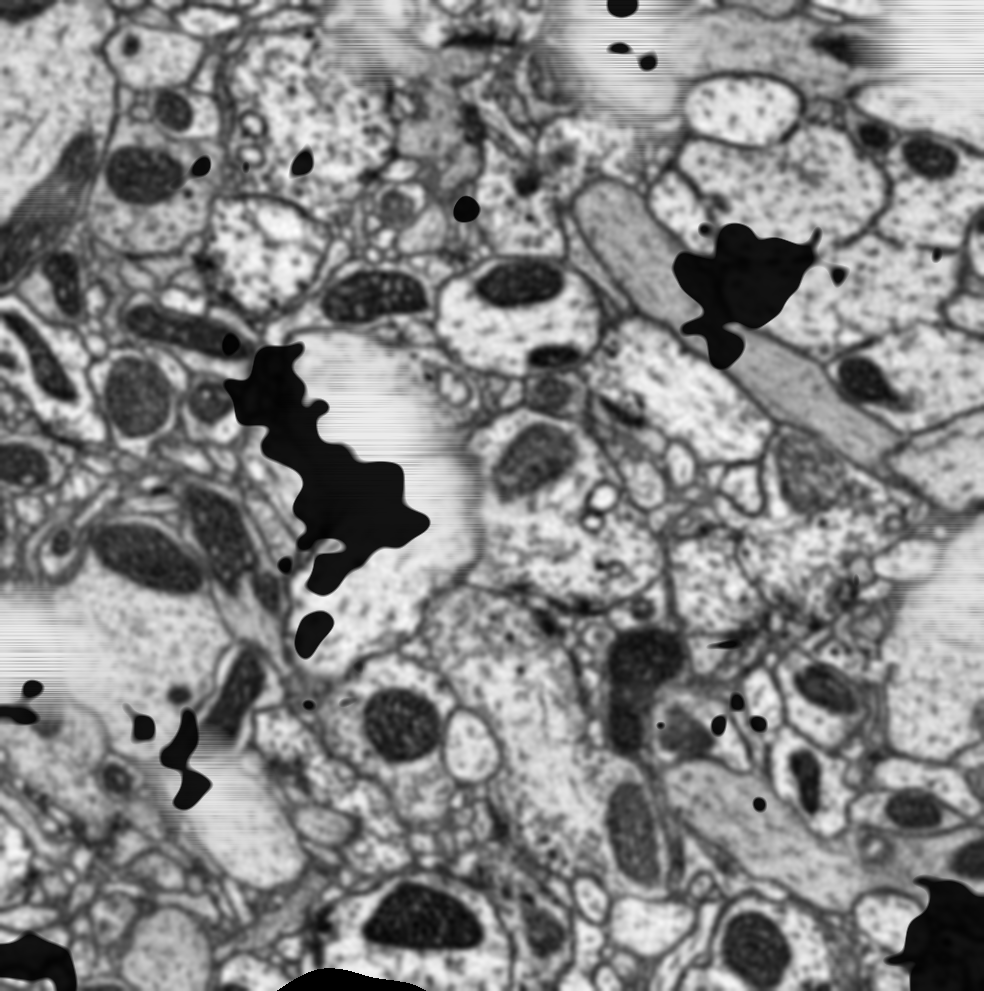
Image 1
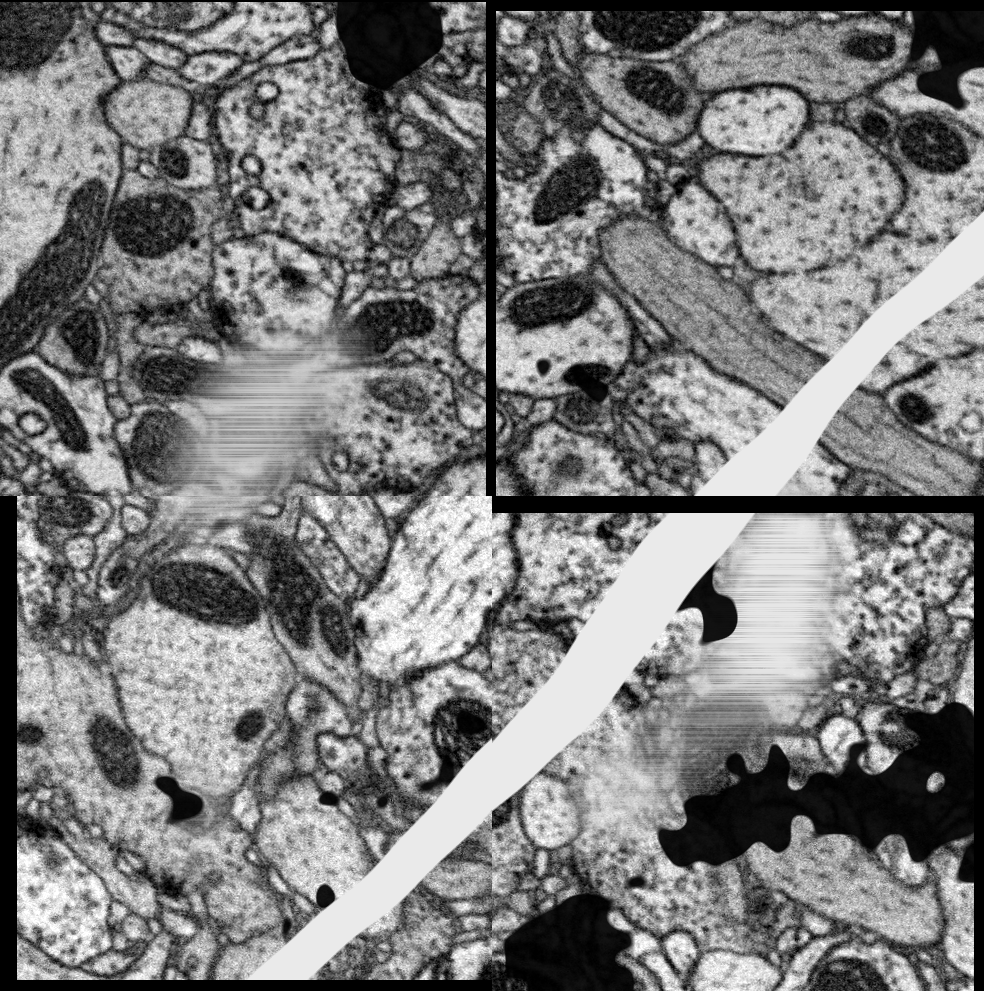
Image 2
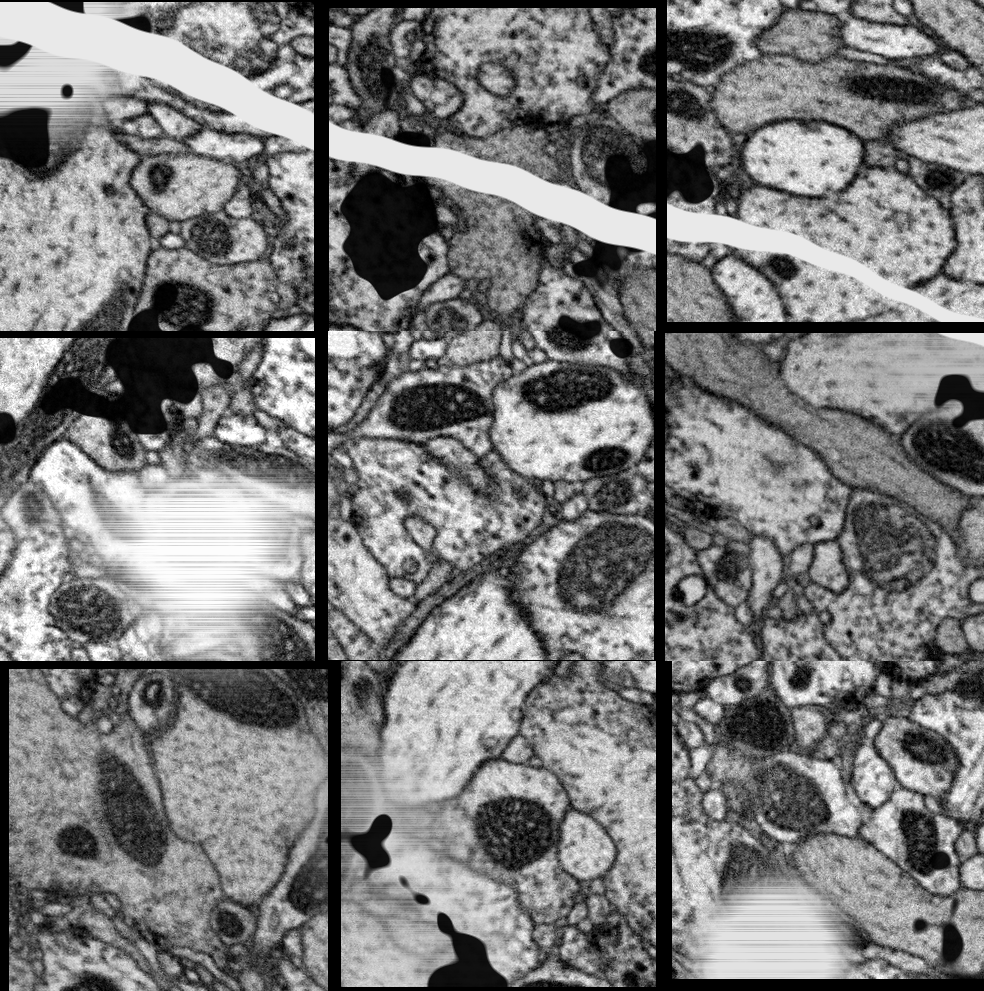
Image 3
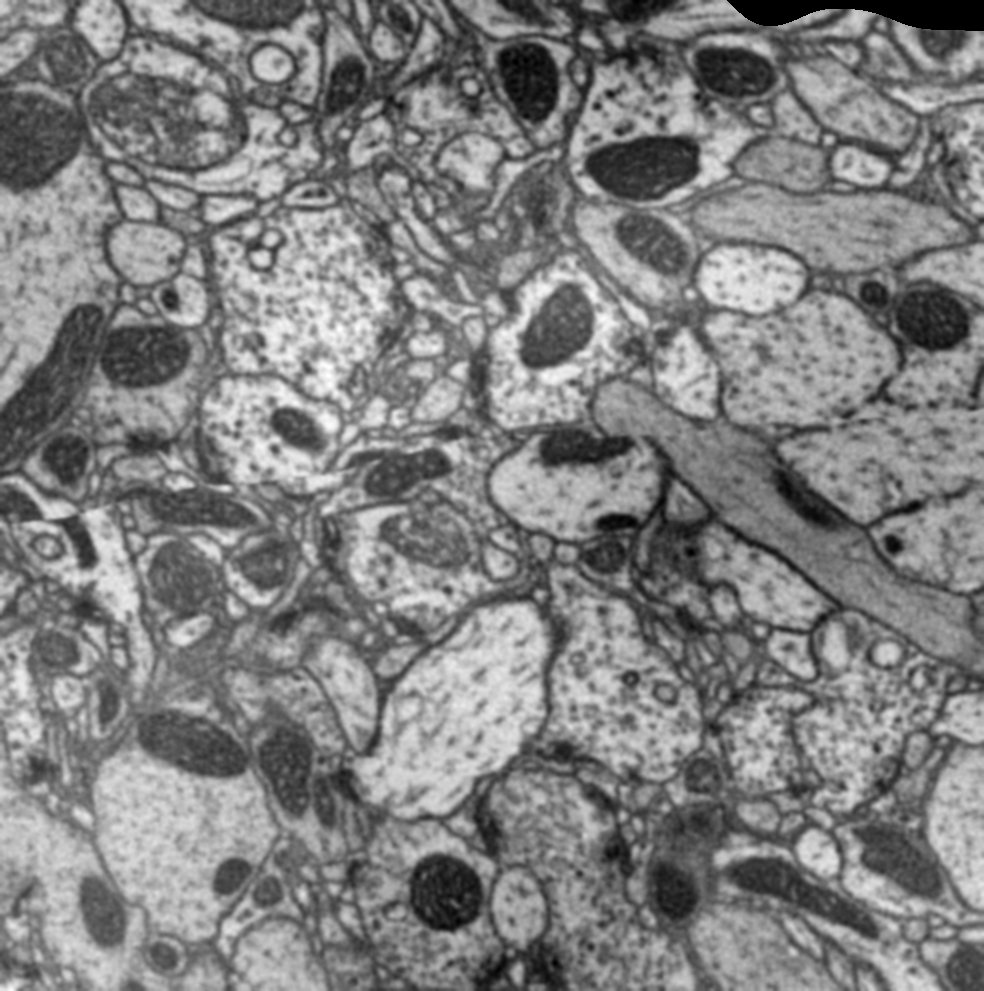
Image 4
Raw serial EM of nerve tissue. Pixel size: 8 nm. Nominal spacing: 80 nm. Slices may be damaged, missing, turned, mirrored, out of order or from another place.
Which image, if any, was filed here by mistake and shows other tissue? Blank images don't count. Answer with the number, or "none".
none

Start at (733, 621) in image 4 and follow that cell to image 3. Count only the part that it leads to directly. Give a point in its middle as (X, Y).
(766, 564)

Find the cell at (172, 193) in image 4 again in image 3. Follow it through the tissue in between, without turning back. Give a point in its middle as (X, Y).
(175, 125)

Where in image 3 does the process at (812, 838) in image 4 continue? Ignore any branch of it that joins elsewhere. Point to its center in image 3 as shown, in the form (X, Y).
(872, 781)

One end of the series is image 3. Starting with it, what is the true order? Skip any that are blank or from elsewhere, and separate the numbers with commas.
3, 1, 2, 4

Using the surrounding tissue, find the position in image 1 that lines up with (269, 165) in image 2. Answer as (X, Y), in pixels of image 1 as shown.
(271, 126)

